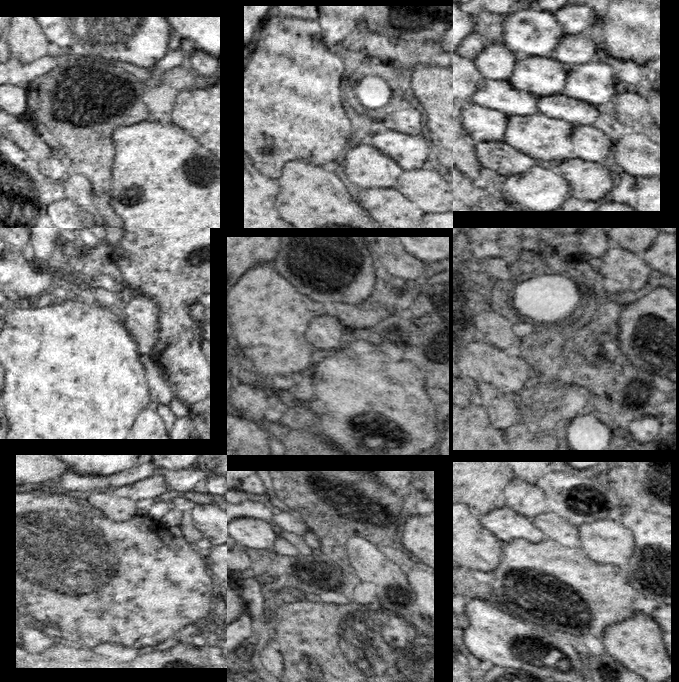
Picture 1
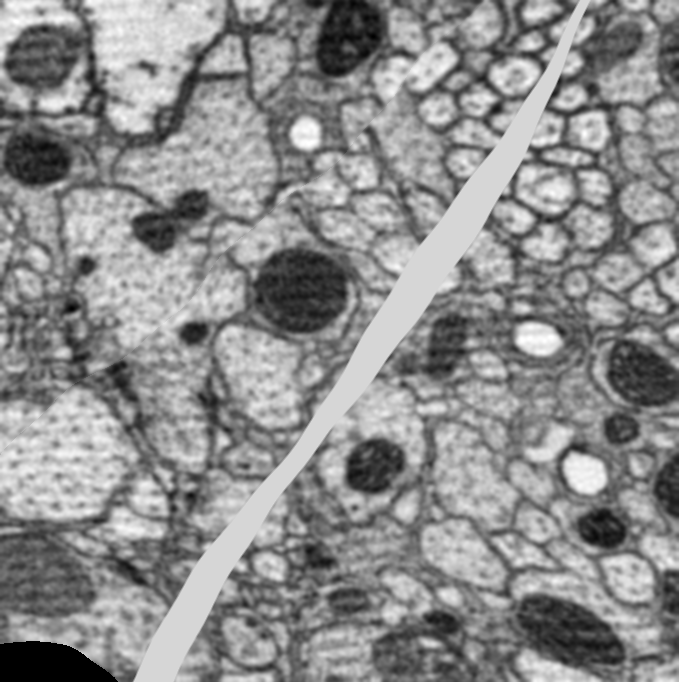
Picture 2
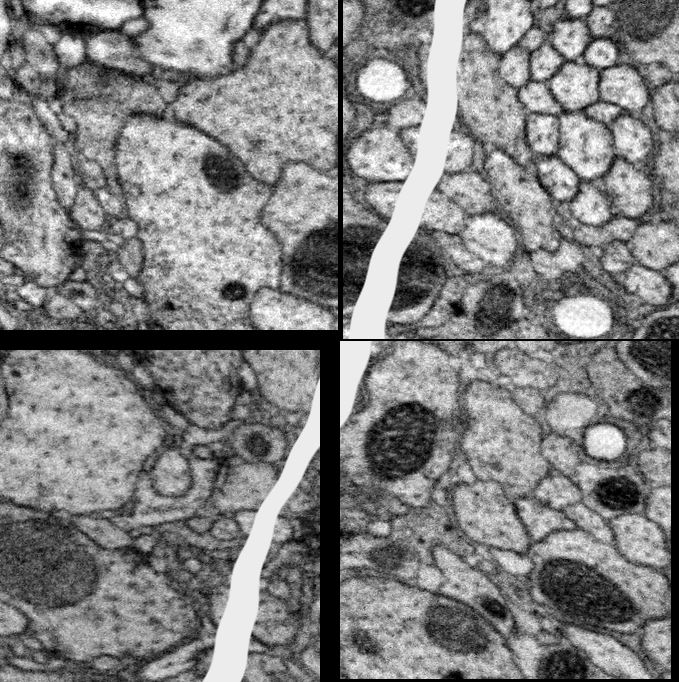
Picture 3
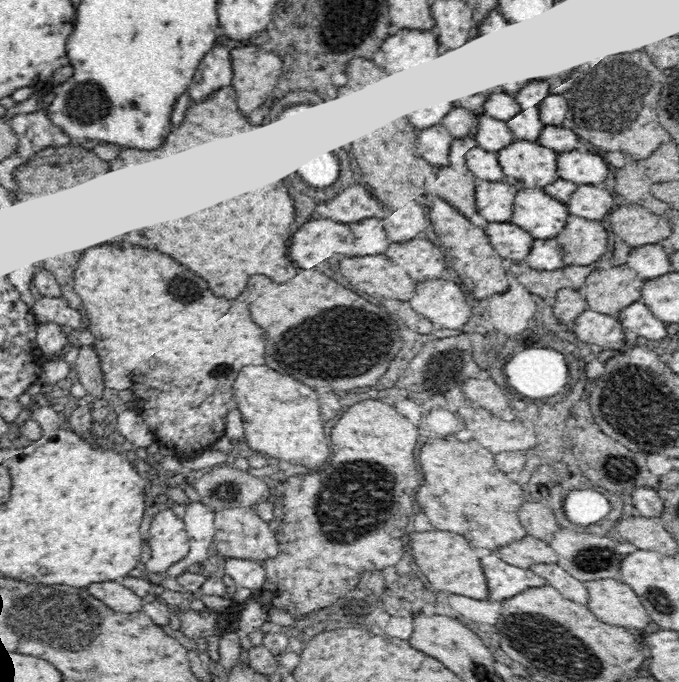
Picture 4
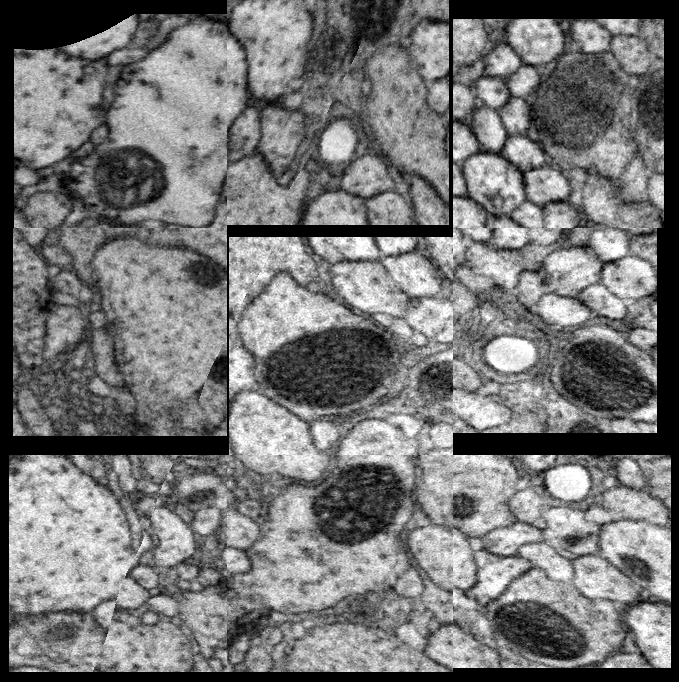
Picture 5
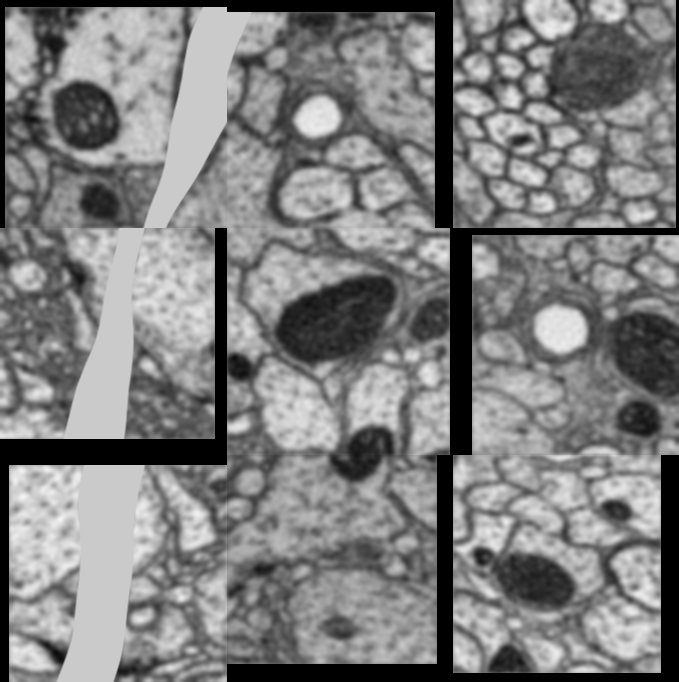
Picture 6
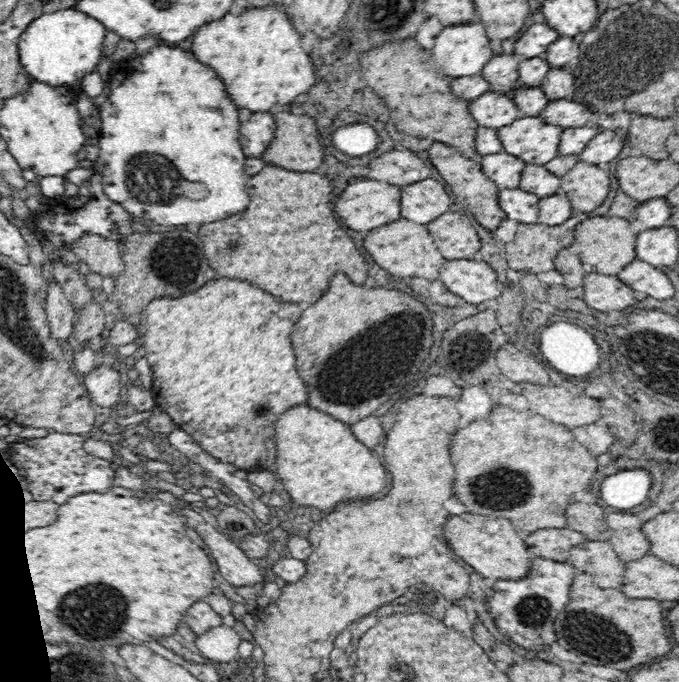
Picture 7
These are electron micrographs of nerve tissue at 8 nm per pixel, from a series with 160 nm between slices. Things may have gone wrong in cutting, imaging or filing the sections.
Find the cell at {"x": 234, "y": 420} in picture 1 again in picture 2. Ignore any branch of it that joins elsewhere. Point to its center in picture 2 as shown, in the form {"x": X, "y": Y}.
{"x": 232, "y": 505}

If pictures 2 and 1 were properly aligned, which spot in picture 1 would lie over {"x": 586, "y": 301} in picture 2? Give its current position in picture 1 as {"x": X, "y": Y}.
{"x": 600, "y": 258}

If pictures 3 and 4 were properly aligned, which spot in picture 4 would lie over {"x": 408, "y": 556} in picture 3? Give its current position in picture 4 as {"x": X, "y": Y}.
{"x": 374, "y": 607}

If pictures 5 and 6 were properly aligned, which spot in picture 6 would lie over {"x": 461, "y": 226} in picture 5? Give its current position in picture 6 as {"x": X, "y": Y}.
{"x": 489, "y": 162}

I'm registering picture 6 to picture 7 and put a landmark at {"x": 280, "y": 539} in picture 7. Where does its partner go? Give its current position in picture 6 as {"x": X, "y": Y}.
{"x": 231, "y": 476}

